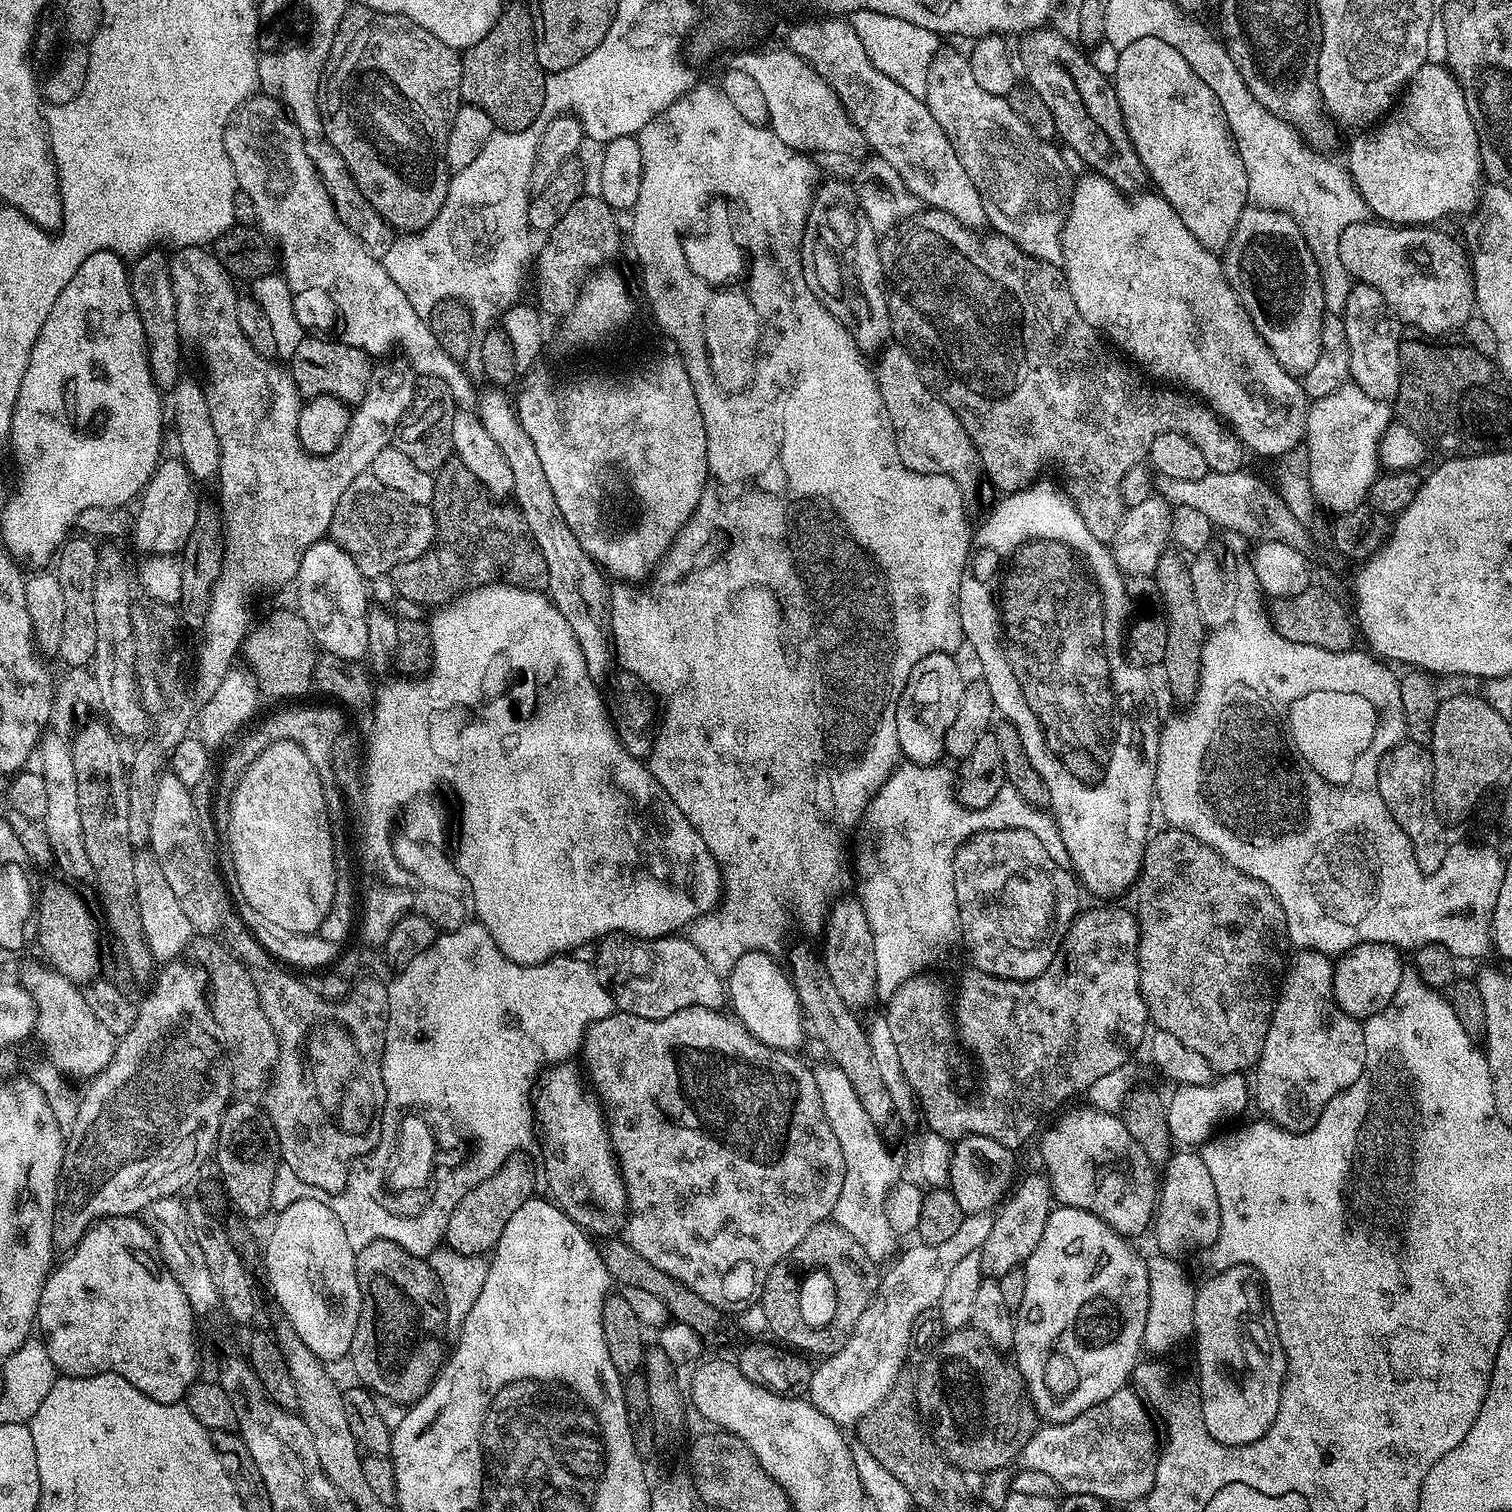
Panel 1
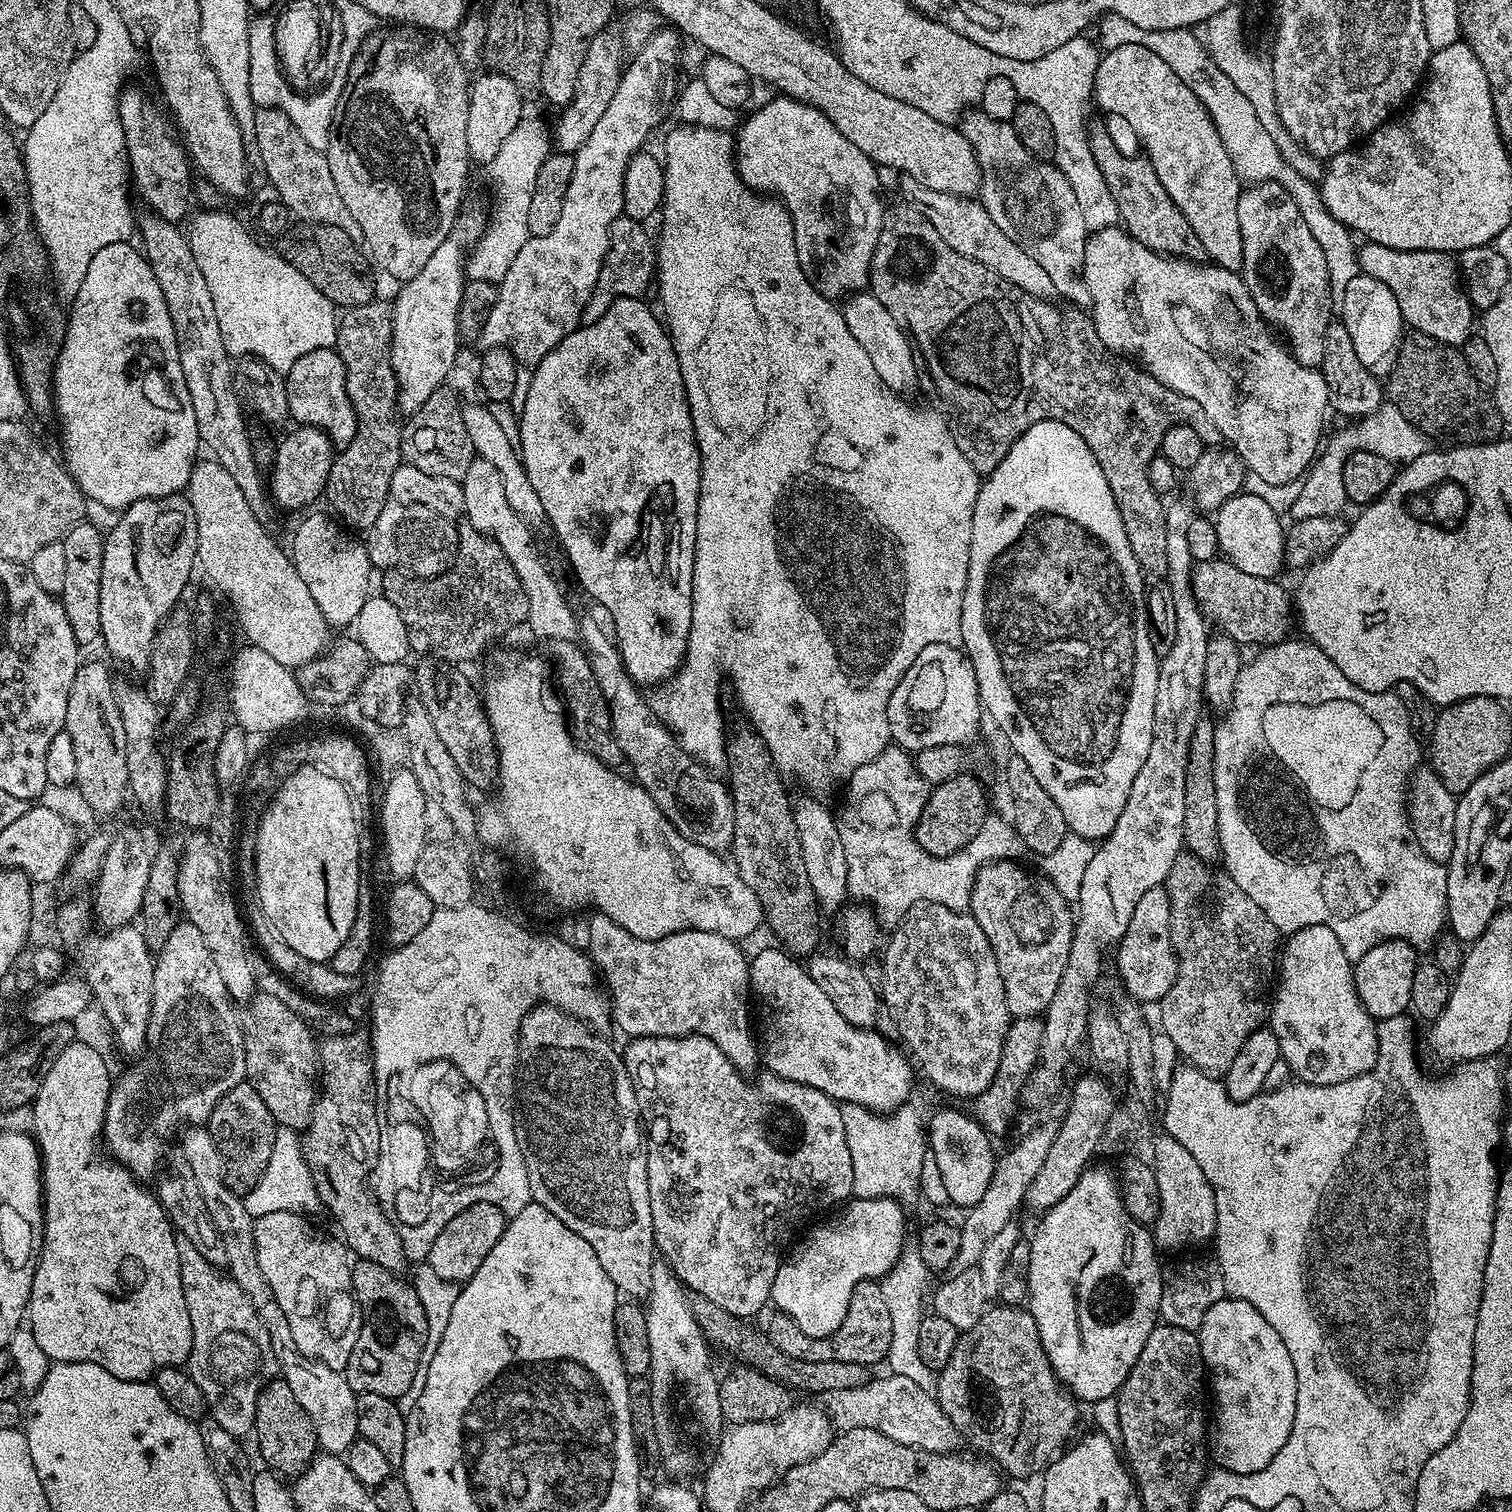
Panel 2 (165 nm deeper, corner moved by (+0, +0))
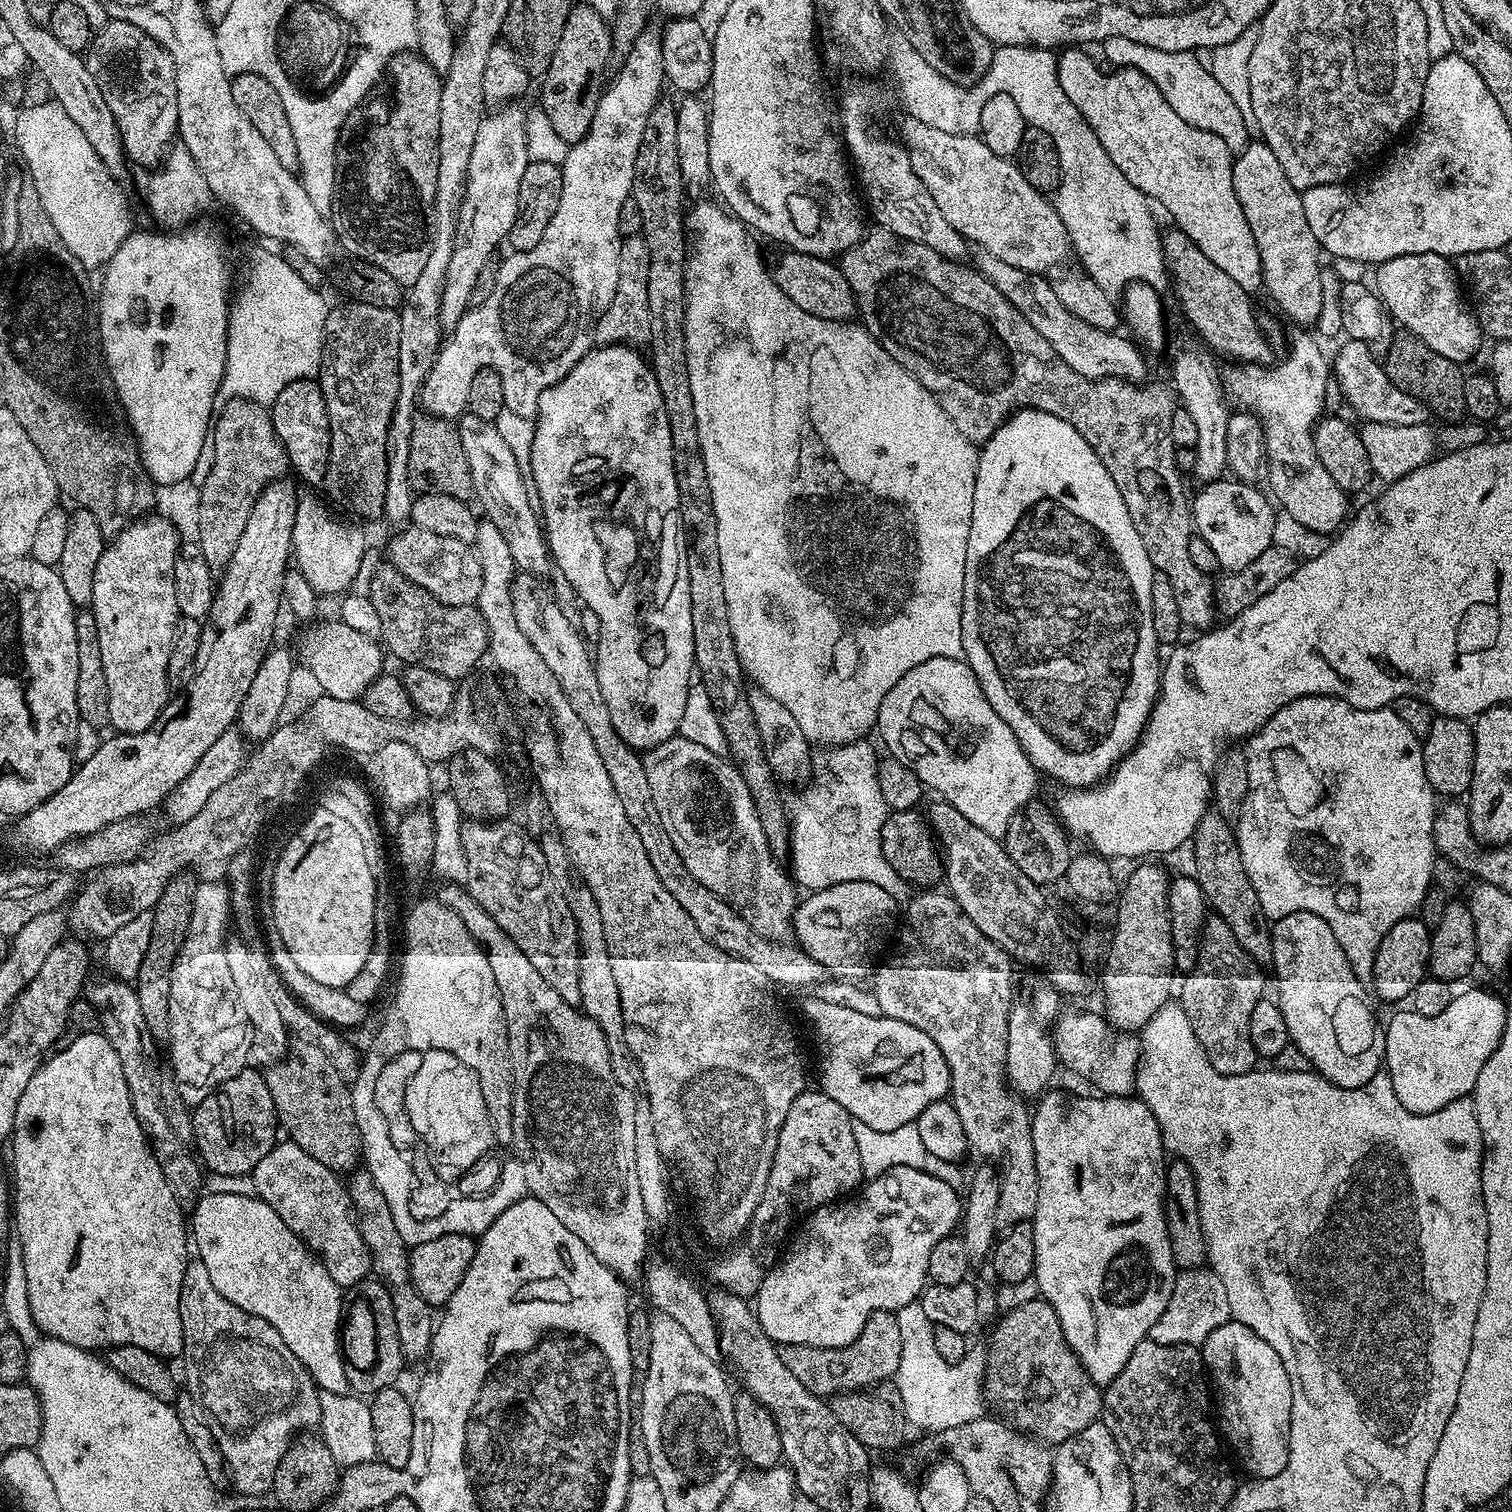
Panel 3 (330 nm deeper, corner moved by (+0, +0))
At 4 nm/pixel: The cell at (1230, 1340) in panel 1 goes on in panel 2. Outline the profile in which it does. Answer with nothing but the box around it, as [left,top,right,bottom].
[1198,1298,1298,1472]

